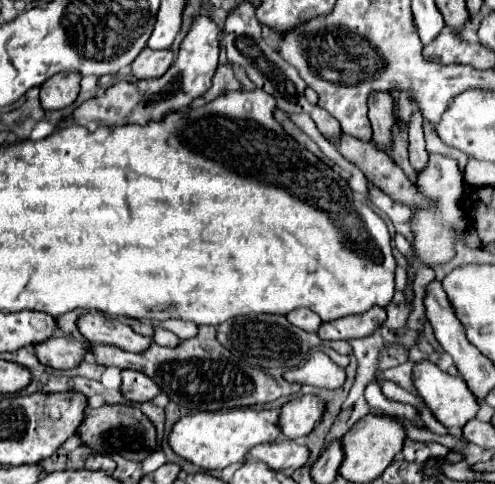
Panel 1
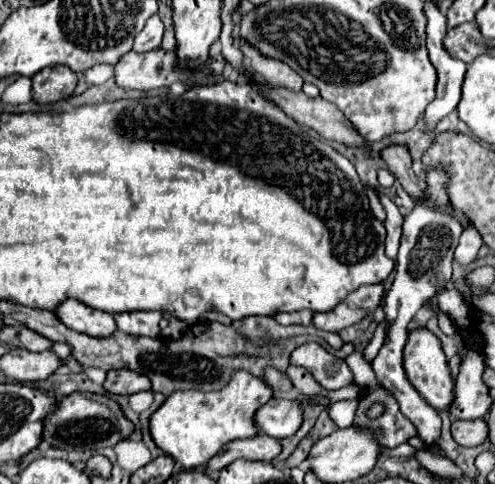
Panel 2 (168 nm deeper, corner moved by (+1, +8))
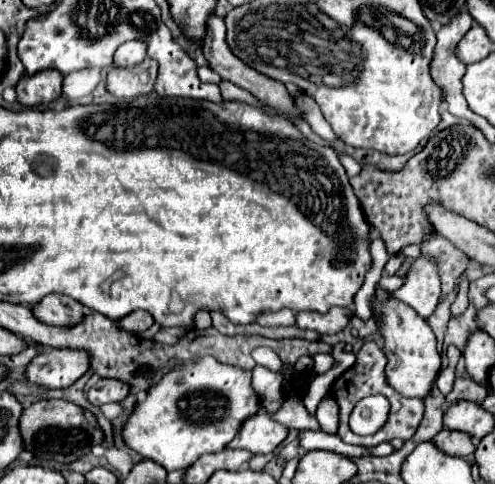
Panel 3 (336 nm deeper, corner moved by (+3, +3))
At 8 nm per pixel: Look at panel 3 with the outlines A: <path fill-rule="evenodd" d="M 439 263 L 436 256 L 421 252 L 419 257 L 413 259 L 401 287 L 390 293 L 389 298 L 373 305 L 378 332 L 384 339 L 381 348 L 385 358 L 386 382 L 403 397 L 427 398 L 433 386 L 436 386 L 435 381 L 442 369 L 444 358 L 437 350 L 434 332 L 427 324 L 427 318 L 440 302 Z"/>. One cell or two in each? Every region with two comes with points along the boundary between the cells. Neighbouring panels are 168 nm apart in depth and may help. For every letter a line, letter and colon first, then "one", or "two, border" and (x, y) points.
A: two, border (389, 297), (394, 297), (408, 304), (426, 320)

